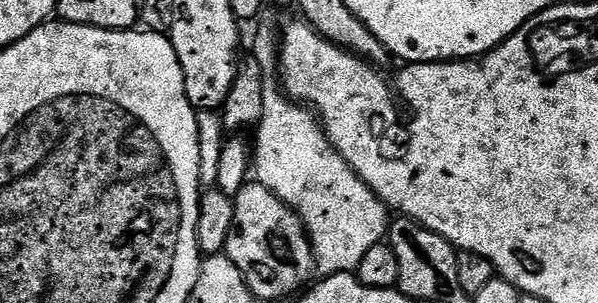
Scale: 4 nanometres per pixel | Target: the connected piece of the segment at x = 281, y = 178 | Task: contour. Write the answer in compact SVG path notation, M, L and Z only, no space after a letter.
M263 20L262 26L258 29L258 34L254 37L254 53L252 53L253 60L258 62L258 65L262 69L262 94L264 95L264 107L262 108L262 118L258 120L256 126L256 132L258 132L258 138L252 141L252 173L256 178L257 184L268 187L268 191L272 191L280 198L286 205L289 205L291 209L297 213L298 218L302 220L302 225L306 229L306 234L310 236L310 246L314 252L314 264L316 266L316 273L319 278L331 277L337 273L354 273L358 268L360 259L364 259L364 255L368 255L368 251L372 251L372 247L383 244L384 238L388 233L388 206L376 196L370 188L368 188L363 181L358 178L356 171L350 167L344 158L334 149L329 139L326 138L326 130L322 128L319 118L315 116L309 108L303 107L301 104L295 103L291 98L287 97L281 84L278 68L278 55L280 52L280 33L270 21Z

